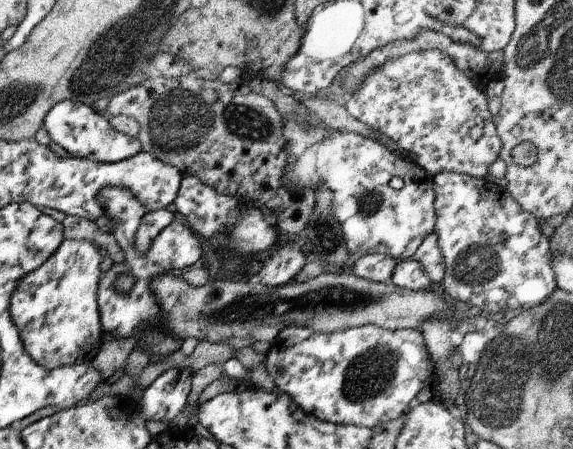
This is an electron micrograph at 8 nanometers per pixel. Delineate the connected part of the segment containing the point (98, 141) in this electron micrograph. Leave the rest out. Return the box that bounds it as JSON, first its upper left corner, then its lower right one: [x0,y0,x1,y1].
[43,100,142,164]

